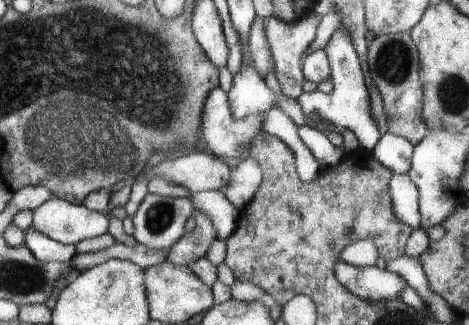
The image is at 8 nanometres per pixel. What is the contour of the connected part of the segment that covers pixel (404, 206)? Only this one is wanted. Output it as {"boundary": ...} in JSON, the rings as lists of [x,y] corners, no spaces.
{"boundary":[[[393,173],[389,182],[393,210],[404,224],[413,229],[421,226],[419,213],[420,192],[408,173]]]}

